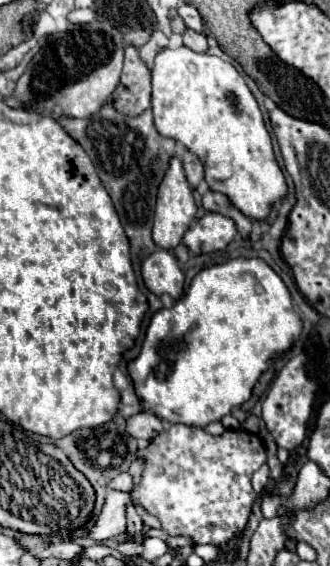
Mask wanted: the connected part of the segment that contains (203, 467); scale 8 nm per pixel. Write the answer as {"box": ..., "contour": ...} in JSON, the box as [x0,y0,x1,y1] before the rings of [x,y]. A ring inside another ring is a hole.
{"box":[89,425,265,545],"contour":[[[171,425],[145,449],[139,449],[139,457],[147,461],[139,487],[127,493],[107,493],[89,539],[107,541],[126,532],[125,509],[129,503],[137,503],[155,515],[169,535],[187,535],[195,543],[225,545],[243,531],[257,499],[251,487],[251,475],[265,461],[265,447],[257,435],[243,429],[209,435],[201,427]]]}

